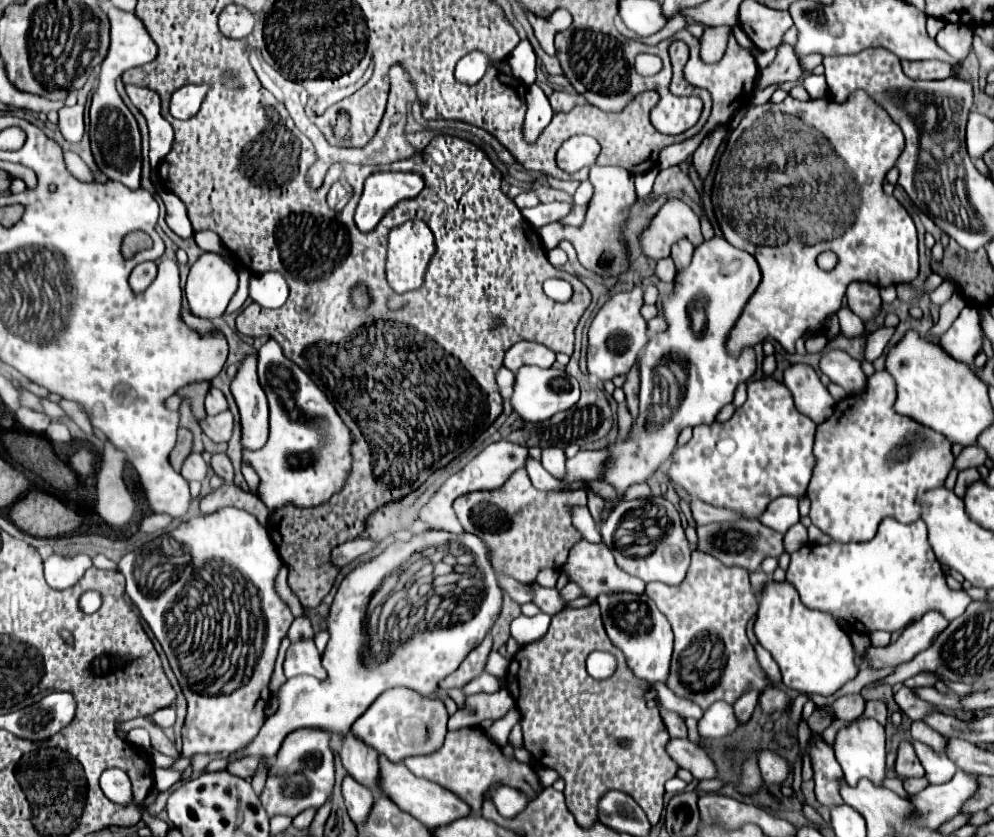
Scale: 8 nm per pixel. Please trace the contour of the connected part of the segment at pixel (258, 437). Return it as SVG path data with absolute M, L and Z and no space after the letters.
M254 355L242 361L230 389L240 409L242 445L248 451L260 449L262 445L266 445L270 429L268 429L268 401L258 383Z

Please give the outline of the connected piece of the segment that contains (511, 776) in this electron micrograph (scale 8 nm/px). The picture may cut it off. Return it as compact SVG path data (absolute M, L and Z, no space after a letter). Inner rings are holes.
M472 727L448 731L444 745L438 751L434 751L430 755L406 757L402 763L416 777L424 777L424 779L434 781L434 783L442 785L444 789L450 789L452 793L456 793L462 801L466 801L472 807L472 813L476 813L476 815L482 809L482 797L484 797L486 789L496 781L500 781L502 785L510 785L510 787L520 789L530 799L538 797L538 793L542 791L538 775L530 765L524 765L516 759L506 759L498 745L494 745L482 731L476 731Z

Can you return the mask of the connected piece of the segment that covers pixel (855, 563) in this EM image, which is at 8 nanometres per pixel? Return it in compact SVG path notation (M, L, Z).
M886 517L876 537L866 543L804 545L792 553L786 581L798 589L806 607L844 619L864 635L874 631L900 631L908 621L920 619L930 609L942 611L942 615L952 621L972 603L972 597L964 589L952 591L946 585L922 519L904 525Z

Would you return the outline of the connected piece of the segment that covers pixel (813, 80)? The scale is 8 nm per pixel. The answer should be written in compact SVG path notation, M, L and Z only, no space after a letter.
M808 75L804 79L804 89L810 93L812 99L818 99L818 97L826 97L828 95L828 85L826 85L826 79L824 75Z

